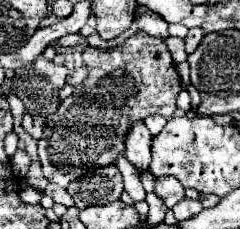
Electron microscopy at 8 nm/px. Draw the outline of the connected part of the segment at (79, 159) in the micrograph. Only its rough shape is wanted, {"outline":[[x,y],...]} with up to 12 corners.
{"outline":[[161,38],[87,46],[89,70],[37,142],[63,188],[113,164],[127,128],[171,118],[181,80]]}

